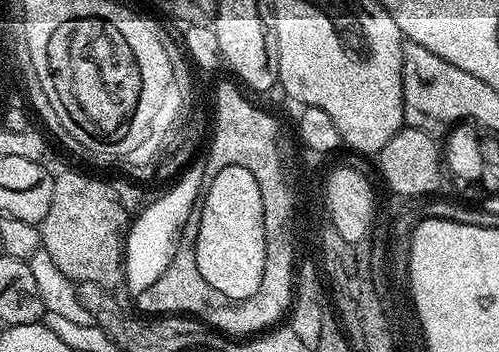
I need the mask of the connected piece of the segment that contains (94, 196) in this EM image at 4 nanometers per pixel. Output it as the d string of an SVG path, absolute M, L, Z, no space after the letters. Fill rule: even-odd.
M57 171L52 181L50 210L46 210L46 218L38 227L43 251L50 254L54 266L58 266L66 278L76 283L96 282L105 290L113 290L125 283L125 237L130 222L101 188L103 182L84 172Z

